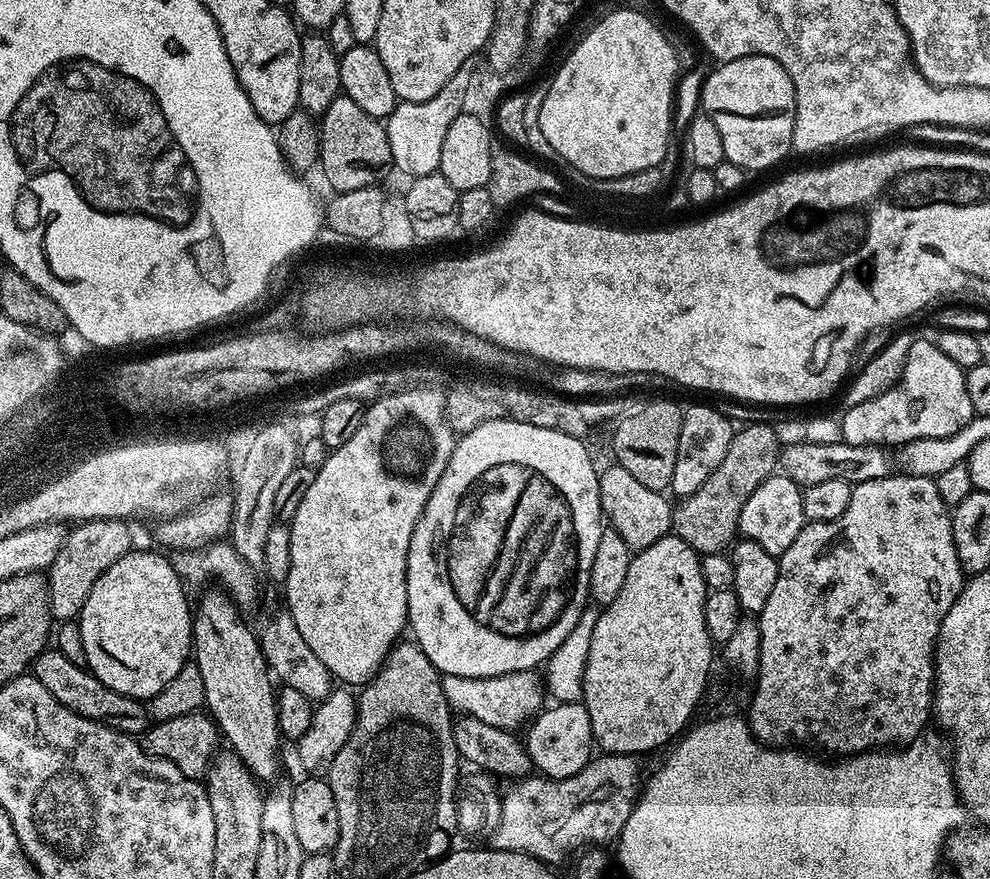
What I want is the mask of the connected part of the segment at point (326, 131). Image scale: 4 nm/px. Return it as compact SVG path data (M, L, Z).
M339 95L330 102L318 124L320 134L319 171L324 171L328 184L336 192L362 190L379 185L392 167L390 132L381 121L361 110L354 98Z

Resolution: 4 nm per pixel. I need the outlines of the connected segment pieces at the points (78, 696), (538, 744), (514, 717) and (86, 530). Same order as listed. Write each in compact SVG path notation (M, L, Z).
M45 650L36 657L34 675L58 702L62 702L62 706L82 714L82 718L90 718L102 726L108 726L110 730L133 738L147 732L150 727L150 713L145 701L118 694L118 690L110 690L110 686L106 686L81 665L70 662L58 650Z
M556 702L551 706L553 708L545 707L531 721L527 729L529 732L528 736L526 735L526 751L532 757L533 765L539 773L550 780L561 780L578 774L587 766L588 761L593 759L594 741L590 714L584 709L583 703L561 704Z
M536 670L486 677L444 676L442 685L449 708L465 717L509 730L519 729L519 724L527 725L546 700L546 685Z
M89 519L77 527L80 528L77 532L73 531L69 535L64 543L64 549L58 554L46 576L49 595L52 598L52 615L57 621L75 621L86 598L90 598L94 582L98 582L98 578L102 578L102 574L110 570L114 562L118 562L118 558L133 551L132 532L124 524L127 523L123 519Z

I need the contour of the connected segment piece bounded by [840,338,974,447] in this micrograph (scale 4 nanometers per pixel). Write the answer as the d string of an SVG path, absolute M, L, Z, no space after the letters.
M919 338L910 347L901 378L878 397L845 411L840 425L843 443L850 446L899 446L922 438L946 438L958 434L973 418L966 394L965 369L960 368L931 340Z

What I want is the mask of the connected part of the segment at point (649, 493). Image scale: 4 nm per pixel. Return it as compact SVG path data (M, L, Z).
M613 463L611 467L599 473L600 511L622 542L626 542L633 553L638 553L646 546L654 546L654 542L672 532L673 505L668 504L669 497L664 492L655 492L642 486L642 482L638 482L638 478L634 478L634 474L630 474L630 470L622 465Z

